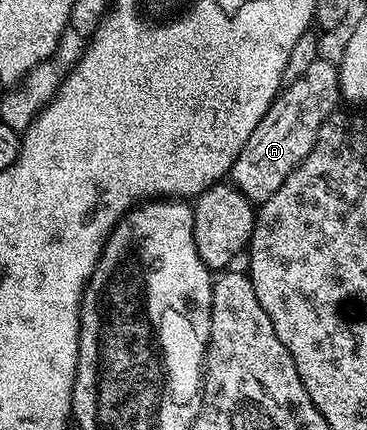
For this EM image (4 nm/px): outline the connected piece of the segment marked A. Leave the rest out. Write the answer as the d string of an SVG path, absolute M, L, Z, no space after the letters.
M319 57L308 66L307 73L293 84L286 86L267 109L265 116L255 125L255 133L247 137L247 145L235 157L231 172L232 186L243 192L254 205L266 203L287 181L287 177L311 153L317 140L319 129L327 117L338 110L341 98L341 77L336 66L333 67Z

